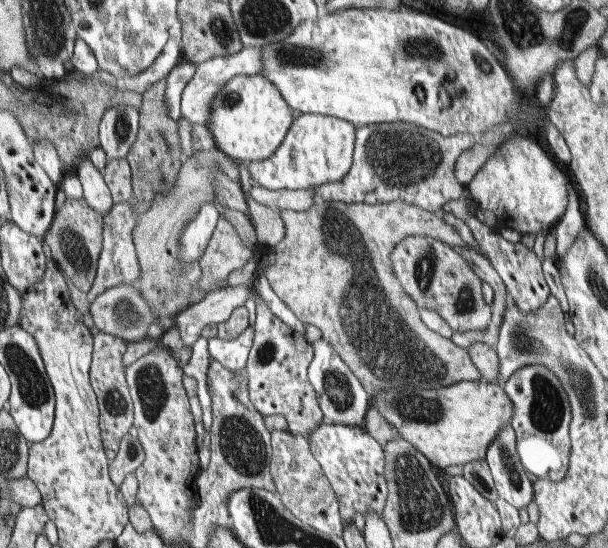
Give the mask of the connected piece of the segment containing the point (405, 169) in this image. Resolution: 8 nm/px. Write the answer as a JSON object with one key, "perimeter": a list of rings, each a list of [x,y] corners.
{"perimeter":[[[396,121],[394,123],[370,123],[355,129],[353,162],[349,172],[336,182],[314,186],[319,201],[329,200],[342,203],[408,202],[429,212],[437,213],[450,199],[458,197],[458,185],[454,168],[457,159],[477,143],[477,137],[470,134],[444,136],[414,123]]]}

